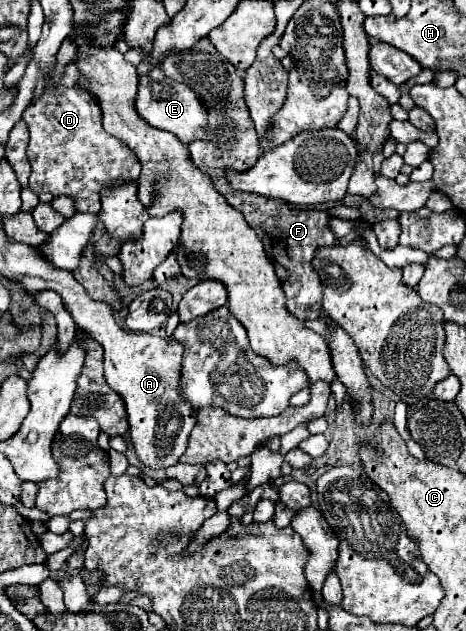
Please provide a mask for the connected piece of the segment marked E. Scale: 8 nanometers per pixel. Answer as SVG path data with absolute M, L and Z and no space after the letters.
M153 67L149 73L139 77L139 93L135 99L135 109L137 113L151 125L161 131L173 133L181 143L191 143L193 139L205 139L207 129L205 129L205 107L193 95L193 91L185 83L169 81L165 73L159 67Z

